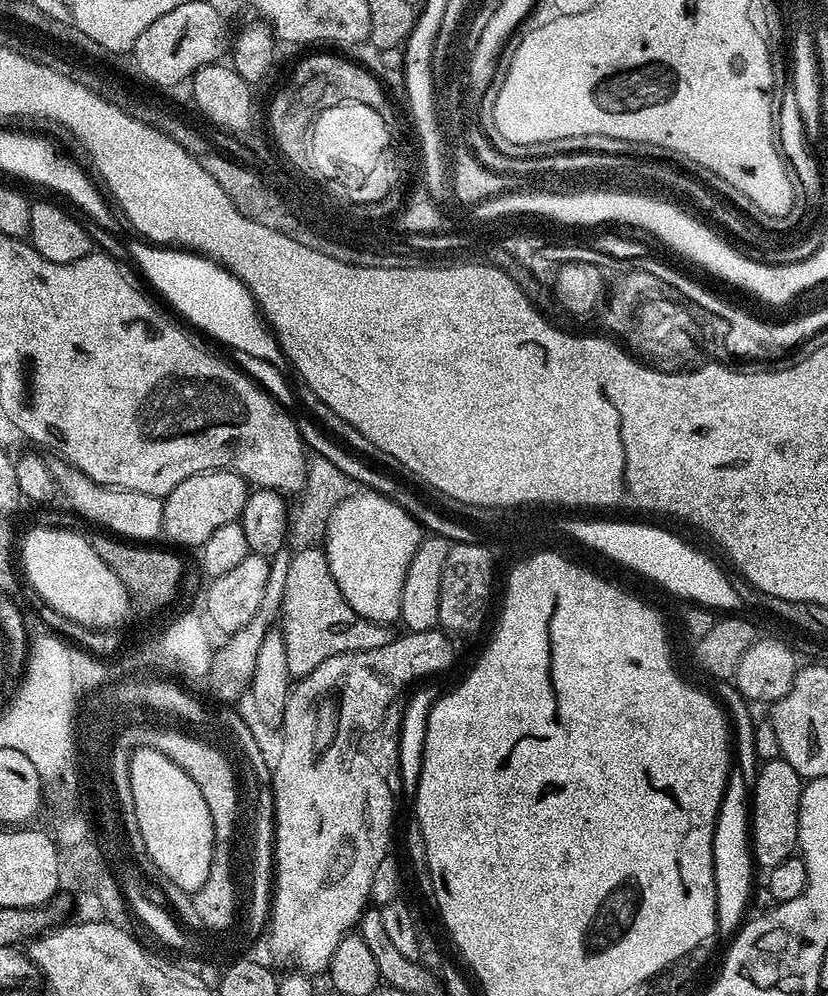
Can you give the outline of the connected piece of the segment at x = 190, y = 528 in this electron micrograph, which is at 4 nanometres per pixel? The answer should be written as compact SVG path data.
M213 470L199 472L174 486L164 501L164 531L176 544L196 544L202 546L218 526L235 524L240 519L242 510L248 501L250 485L243 476L236 472Z

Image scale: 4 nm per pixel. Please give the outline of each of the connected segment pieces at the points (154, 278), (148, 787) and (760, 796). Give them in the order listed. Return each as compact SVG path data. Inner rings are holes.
M128 226L122 234L126 241L127 255L140 263L144 276L193 324L201 328L208 336L221 340L232 352L246 351L254 358L262 358L265 362L284 373L283 337L279 337L276 321L272 320L266 308L254 300L255 288L248 280L238 278L231 265L210 254L192 252L180 245L170 243L169 239L156 236L146 238L142 230Z
M138 747L131 753L129 778L140 842L151 867L156 867L170 883L177 884L181 893L195 894L210 874L216 846L216 826L202 790L166 754L147 747Z
M782 758L766 760L759 765L755 781L750 788L750 837L751 853L755 863L759 867L761 864L761 869L767 870L778 866L778 862L786 862L786 858L797 851L798 814L804 786L805 781L798 774L798 770L794 770L794 766L790 766L790 762L786 762Z

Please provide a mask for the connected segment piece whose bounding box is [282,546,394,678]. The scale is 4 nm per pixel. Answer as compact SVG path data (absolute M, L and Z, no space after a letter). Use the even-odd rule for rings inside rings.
M311 546L297 551L290 562L290 574L286 574L286 596L282 609L282 631L286 666L290 666L293 678L309 676L326 658L343 652L378 650L394 639L394 632L387 624L375 624L364 620L342 598L338 582L330 572L323 547Z

